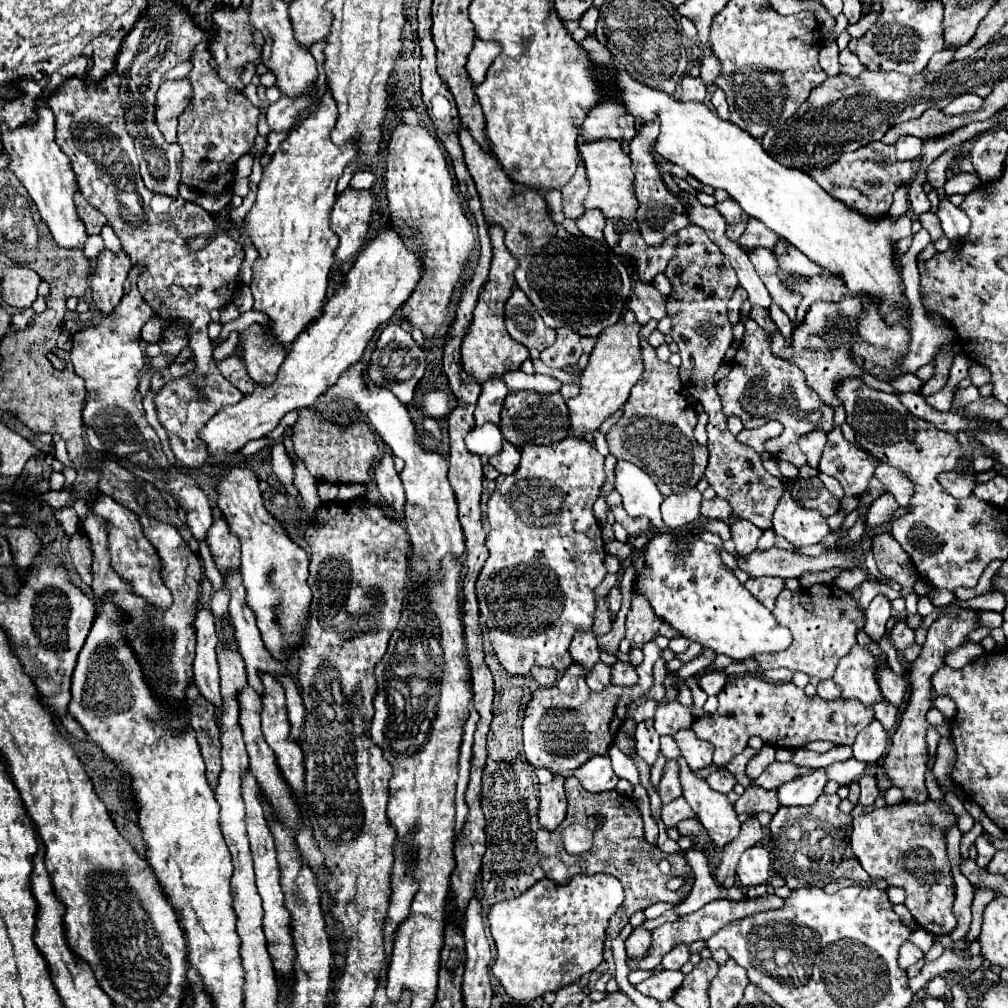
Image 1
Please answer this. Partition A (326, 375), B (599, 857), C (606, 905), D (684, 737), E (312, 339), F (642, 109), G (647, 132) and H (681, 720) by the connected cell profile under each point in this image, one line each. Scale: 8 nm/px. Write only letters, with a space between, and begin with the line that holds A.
A E
B
C
D
F
G
H

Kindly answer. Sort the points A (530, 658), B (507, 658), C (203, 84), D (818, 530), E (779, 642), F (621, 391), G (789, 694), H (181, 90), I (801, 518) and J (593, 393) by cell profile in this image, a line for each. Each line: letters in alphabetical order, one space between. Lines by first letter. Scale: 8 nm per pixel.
A B
C
D I
E
F J
G
H

